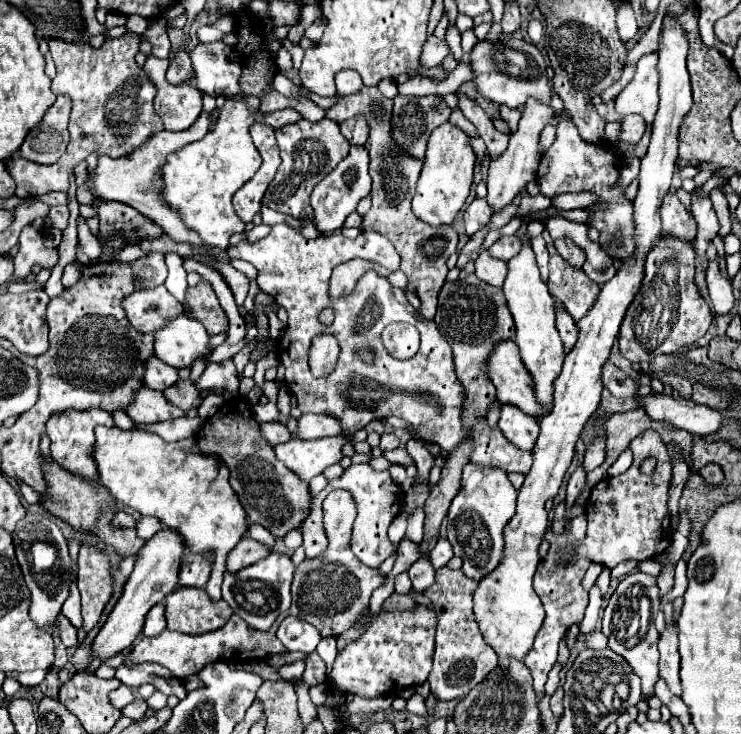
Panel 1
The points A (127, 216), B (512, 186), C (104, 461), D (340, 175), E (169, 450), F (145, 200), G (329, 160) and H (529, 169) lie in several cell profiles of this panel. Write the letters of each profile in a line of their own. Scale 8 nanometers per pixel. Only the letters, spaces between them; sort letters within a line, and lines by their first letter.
A
B H
C E
D
F
G

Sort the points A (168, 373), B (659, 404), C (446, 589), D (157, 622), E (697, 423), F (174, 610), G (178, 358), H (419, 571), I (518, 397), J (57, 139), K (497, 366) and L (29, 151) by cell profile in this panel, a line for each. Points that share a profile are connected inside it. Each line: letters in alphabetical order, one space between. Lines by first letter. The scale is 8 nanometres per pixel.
A
B E
C
D
F
G
H
I K
J L

